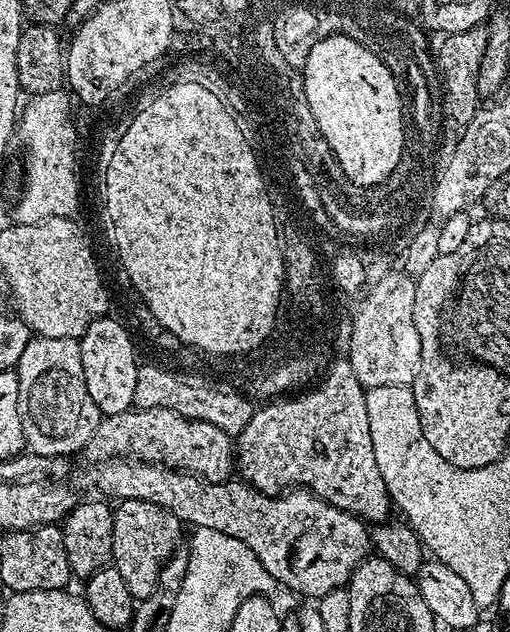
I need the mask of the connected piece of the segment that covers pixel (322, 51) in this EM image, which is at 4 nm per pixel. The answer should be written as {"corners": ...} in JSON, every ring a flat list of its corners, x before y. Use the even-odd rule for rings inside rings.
{"corners":[[334,35,309,46,301,79,313,100,321,130,335,142,337,157,343,159,345,173,350,173,353,181,378,181,389,161,395,159,402,138,397,127,401,112,395,108,400,100,397,80,389,68,354,37]]}

